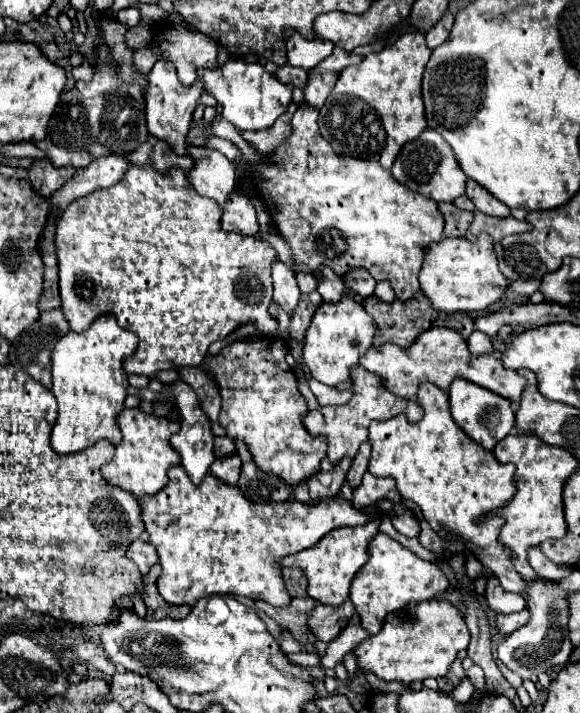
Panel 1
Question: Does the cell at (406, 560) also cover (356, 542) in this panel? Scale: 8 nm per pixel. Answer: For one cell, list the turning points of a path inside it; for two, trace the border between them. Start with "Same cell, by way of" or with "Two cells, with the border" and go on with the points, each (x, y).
Two cells, with the border (350, 599), (352, 581), (357, 572), (367, 562), (367, 546), (373, 539), (373, 536), (379, 531)

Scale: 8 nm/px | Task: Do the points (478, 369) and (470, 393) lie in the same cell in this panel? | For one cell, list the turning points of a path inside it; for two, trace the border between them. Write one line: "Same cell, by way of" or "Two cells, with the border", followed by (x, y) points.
Two cells, with the border (448, 393), (453, 380), (465, 379), (508, 398), (515, 407)

